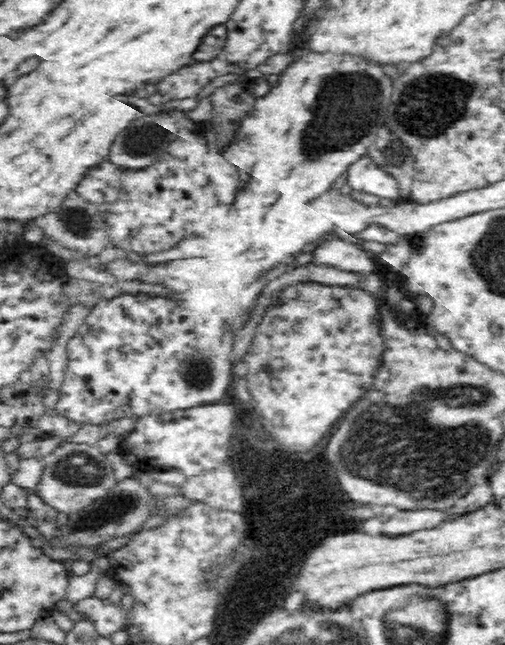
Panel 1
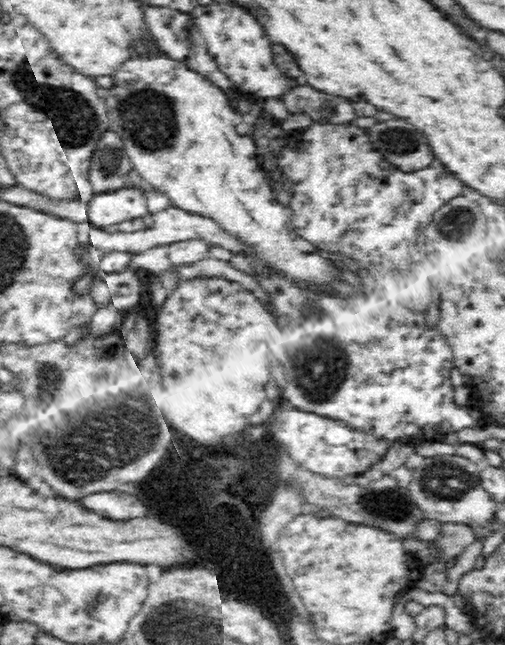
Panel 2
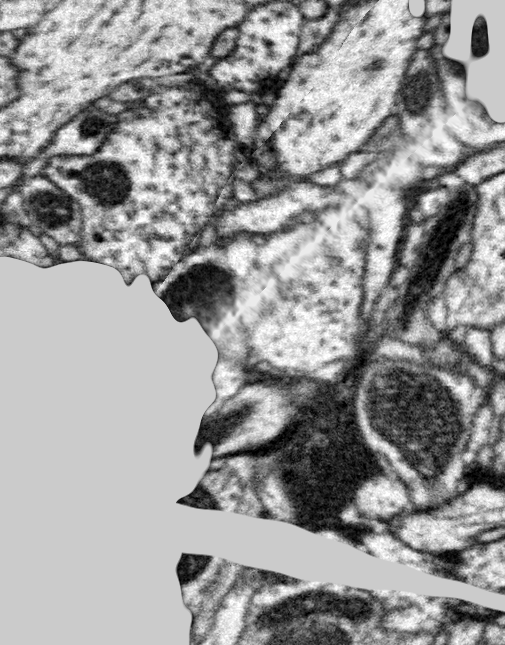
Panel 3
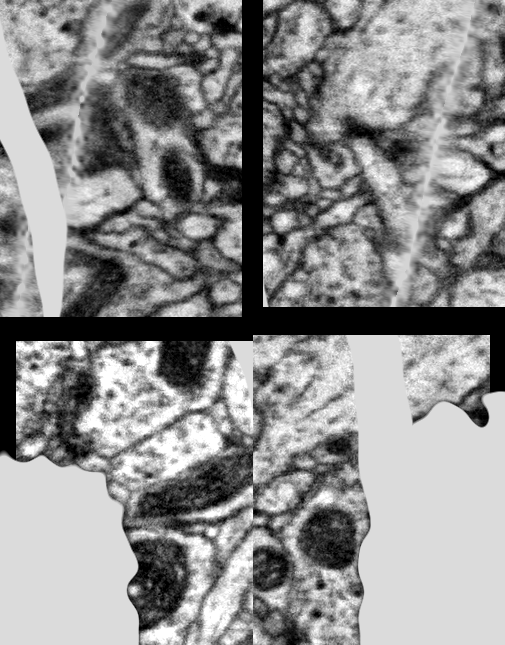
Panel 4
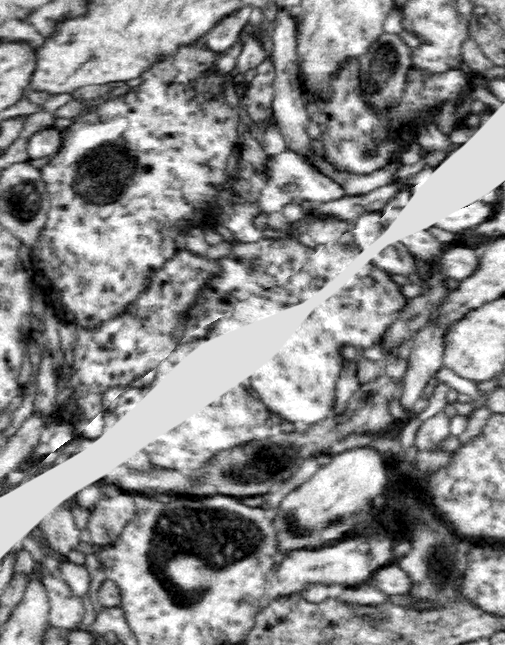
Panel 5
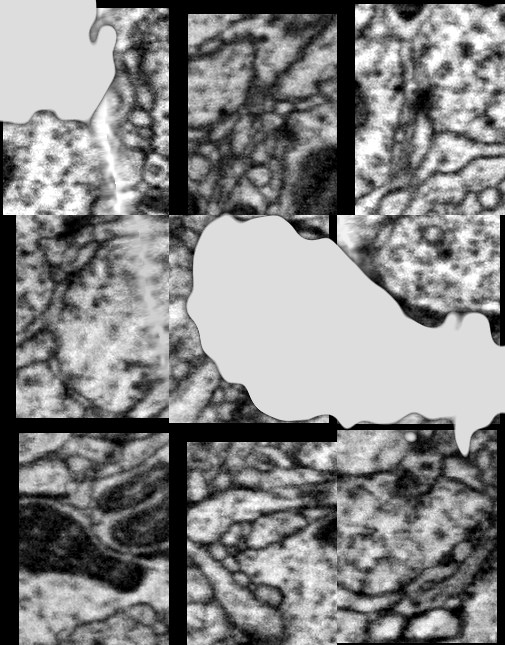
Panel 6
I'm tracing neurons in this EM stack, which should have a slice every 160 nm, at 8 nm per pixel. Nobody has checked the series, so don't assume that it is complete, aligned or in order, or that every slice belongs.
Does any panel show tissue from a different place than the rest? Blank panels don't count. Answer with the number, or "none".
none

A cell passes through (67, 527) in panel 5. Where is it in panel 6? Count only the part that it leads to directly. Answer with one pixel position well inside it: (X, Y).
(207, 522)

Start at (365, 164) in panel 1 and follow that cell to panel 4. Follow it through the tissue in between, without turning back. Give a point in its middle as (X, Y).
(457, 171)

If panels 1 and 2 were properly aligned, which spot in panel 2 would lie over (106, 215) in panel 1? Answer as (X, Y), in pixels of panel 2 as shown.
(424, 216)

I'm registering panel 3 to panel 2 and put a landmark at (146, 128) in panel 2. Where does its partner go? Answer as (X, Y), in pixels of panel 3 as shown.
(377, 93)

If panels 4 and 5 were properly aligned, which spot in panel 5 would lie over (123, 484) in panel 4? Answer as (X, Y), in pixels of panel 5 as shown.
(153, 458)

